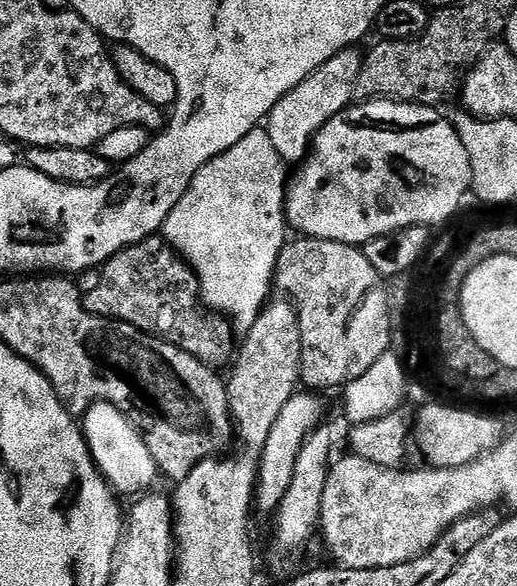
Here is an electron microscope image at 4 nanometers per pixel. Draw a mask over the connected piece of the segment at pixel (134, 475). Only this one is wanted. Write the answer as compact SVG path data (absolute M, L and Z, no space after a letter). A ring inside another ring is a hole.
M96 401L82 417L84 437L88 440L88 450L92 459L100 469L104 480L112 486L117 494L143 494L158 478L158 470L154 463L154 455L144 442L144 435L129 421L128 416L118 407L105 401Z

